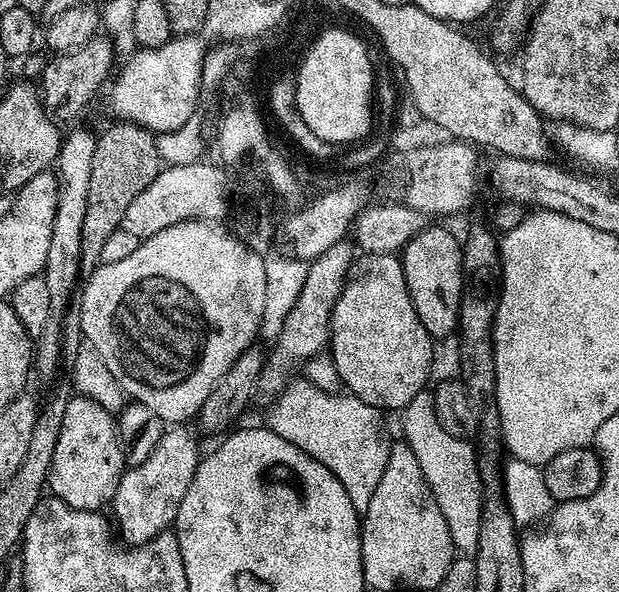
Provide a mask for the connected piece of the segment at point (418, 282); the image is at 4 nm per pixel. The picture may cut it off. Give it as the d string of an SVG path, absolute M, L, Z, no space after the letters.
M427 226L419 234L415 234L411 242L407 242L399 256L415 314L419 314L423 330L427 330L427 334L437 342L458 331L457 316L461 312L463 295L461 287L467 284L461 262L462 247L462 241L458 237L456 240L447 229Z

